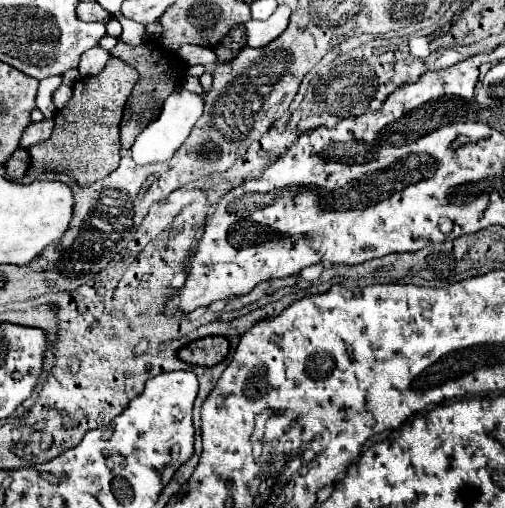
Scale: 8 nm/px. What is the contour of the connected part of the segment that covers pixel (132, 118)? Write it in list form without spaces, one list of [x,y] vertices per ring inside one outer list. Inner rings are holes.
[[[117,42],[117,46],[111,50],[111,54],[119,60],[123,60],[125,64],[129,64],[131,68],[135,68],[139,72],[139,80],[125,104],[125,110],[123,110],[123,120],[121,120],[121,126],[119,126],[119,138],[121,138],[121,148],[131,148],[137,134],[147,126],[151,124],[153,120],[159,118],[161,114],[161,108],[163,108],[163,102],[165,98],[179,86],[179,76],[175,72],[169,72],[165,74],[167,68],[171,68],[171,62],[179,62],[177,54],[171,54],[163,48],[159,48],[157,44],[141,44],[141,46],[129,46],[125,42]]]

